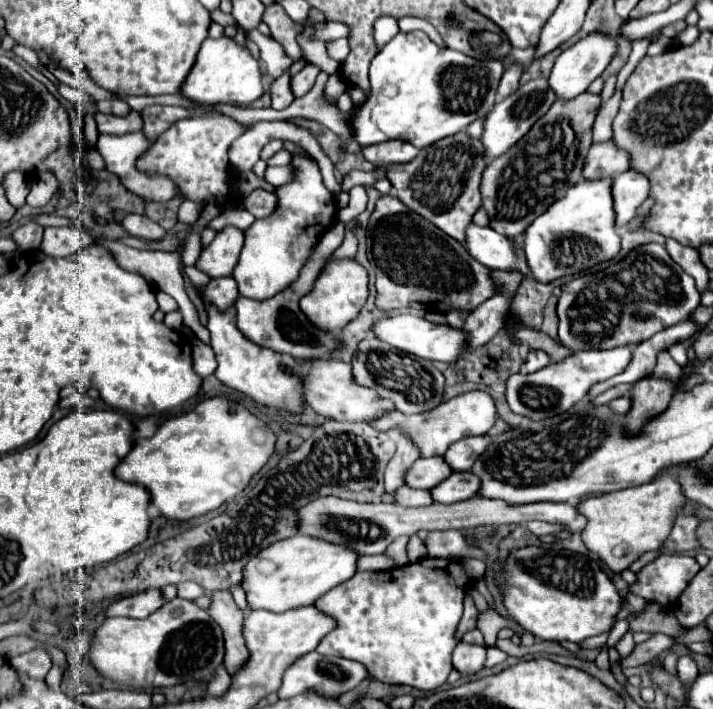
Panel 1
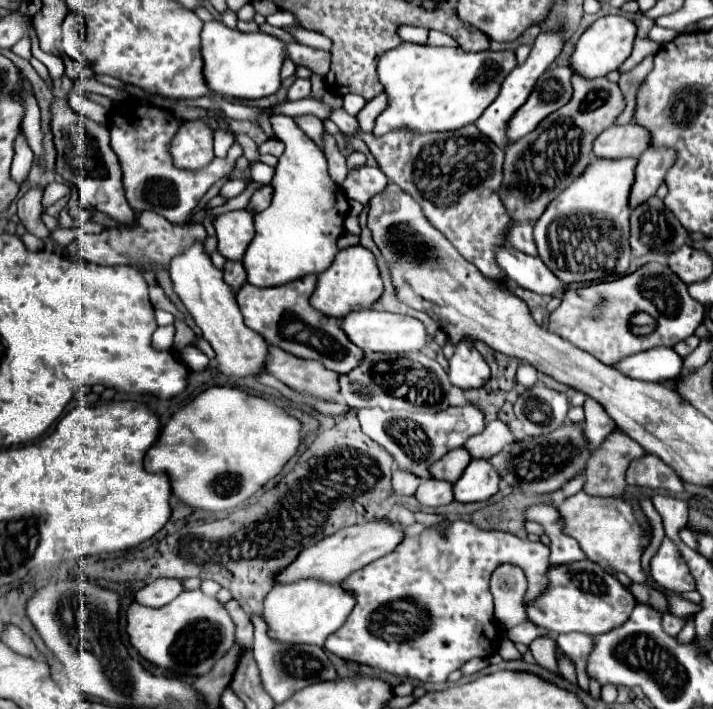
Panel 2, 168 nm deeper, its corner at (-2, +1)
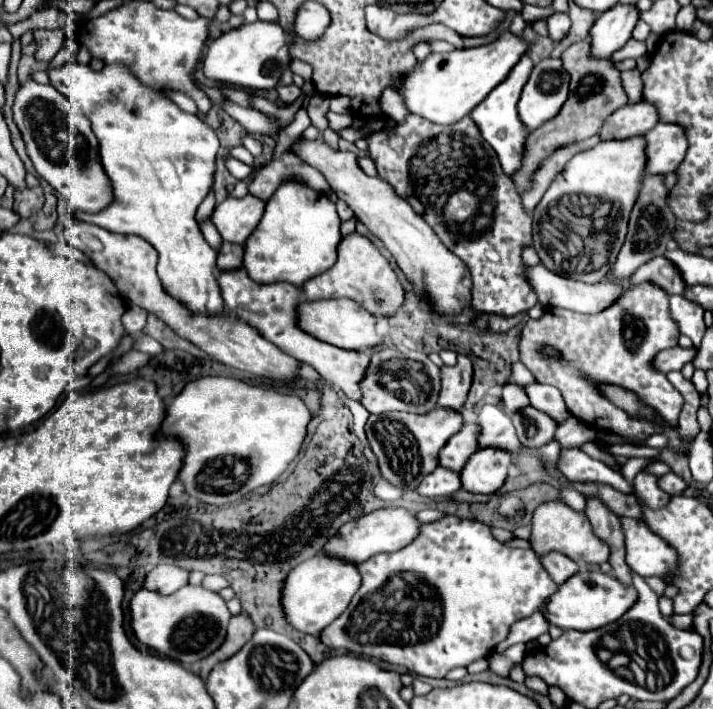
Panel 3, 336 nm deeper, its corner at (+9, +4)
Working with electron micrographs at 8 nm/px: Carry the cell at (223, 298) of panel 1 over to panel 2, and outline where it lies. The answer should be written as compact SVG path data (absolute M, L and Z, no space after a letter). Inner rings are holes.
M226 262L226 264L224 264L224 282L226 282L228 286L232 286L234 292L238 292L240 286L244 286L244 282L246 282L246 272L244 272L242 262Z

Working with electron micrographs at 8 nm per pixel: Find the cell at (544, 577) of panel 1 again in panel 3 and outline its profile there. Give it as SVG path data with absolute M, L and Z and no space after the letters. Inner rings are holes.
M587 571L577 573L571 579L567 579L557 593L549 597L545 603L545 617L551 621L551 625L557 625L561 629L599 629L613 621L617 621L629 607L637 601L637 589L631 585L623 585L613 575L601 573L601 571Z

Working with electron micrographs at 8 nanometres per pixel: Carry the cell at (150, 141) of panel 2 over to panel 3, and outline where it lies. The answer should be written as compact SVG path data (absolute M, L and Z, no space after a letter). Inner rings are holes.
M73 59L61 67L49 67L47 73L49 83L69 101L75 101L81 107L81 113L91 121L91 129L99 139L101 165L113 187L113 201L105 209L97 213L77 213L77 217L115 233L135 233L143 237L159 253L157 273L171 295L181 299L195 313L225 311L215 277L219 273L217 251L209 247L195 221L197 207L213 185L215 155L219 149L215 131L199 115L181 111L175 103L163 97L159 89L141 83L125 65L105 65L101 71L93 71L89 65L81 65Z

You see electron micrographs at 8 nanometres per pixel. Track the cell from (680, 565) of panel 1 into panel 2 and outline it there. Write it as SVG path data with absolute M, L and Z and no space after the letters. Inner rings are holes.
M664 538L664 542L658 548L656 556L652 558L650 566L652 566L654 580L662 588L674 590L674 592L694 590L694 578L686 566L686 562L682 560L682 556L676 552L676 546L668 538Z

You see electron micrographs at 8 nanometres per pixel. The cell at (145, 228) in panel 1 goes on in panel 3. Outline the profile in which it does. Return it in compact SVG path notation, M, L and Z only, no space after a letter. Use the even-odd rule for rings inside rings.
M27 81L19 85L15 95L13 121L23 135L27 155L39 177L57 189L73 209L95 213L111 203L111 183L101 167L97 137L77 105L63 99L51 85Z

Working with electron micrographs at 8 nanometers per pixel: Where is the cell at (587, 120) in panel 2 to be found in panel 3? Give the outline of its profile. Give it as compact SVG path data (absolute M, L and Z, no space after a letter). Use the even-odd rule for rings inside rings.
M589 39L571 45L561 55L561 59L563 59L563 67L571 75L571 93L557 117L553 117L539 129L531 131L531 135L527 139L527 147L525 147L527 155L525 155L523 167L513 177L515 185L519 185L521 189L527 189L531 185L531 175L535 173L539 161L545 155L551 155L555 149L559 149L565 143L575 143L575 141L589 139L591 135L597 135L603 121L613 111L627 105L627 93L623 91L623 85L621 85L621 73L615 69L615 63L611 59L597 59L597 57L589 55Z

